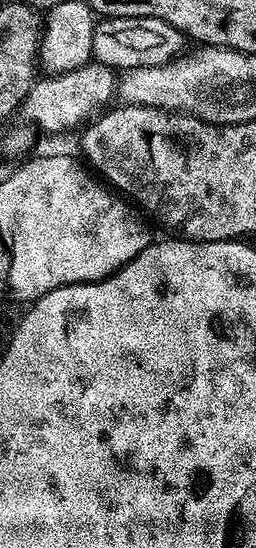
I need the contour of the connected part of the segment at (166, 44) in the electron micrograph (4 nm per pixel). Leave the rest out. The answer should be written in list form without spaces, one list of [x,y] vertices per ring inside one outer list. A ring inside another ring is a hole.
[[[152,16],[143,18],[108,18],[99,21],[92,36],[91,55],[93,61],[100,62],[118,72],[125,72],[141,66],[159,66],[174,61],[187,49],[186,35],[172,28],[172,24],[164,24],[164,20],[156,20]]]

